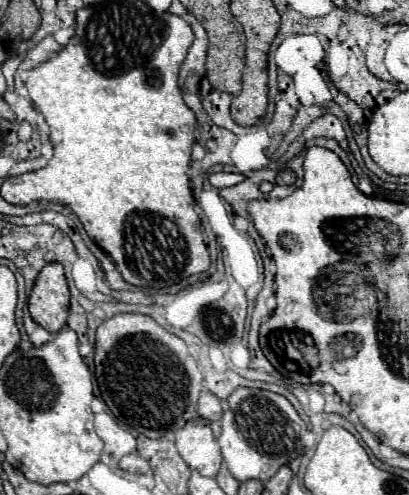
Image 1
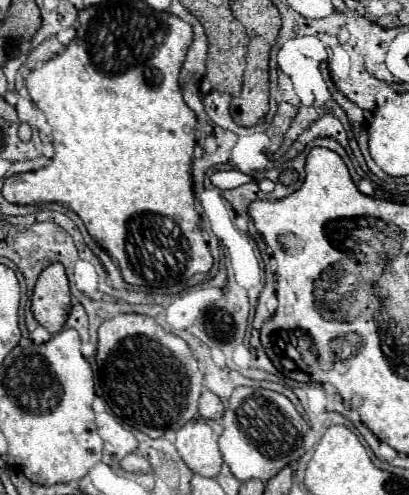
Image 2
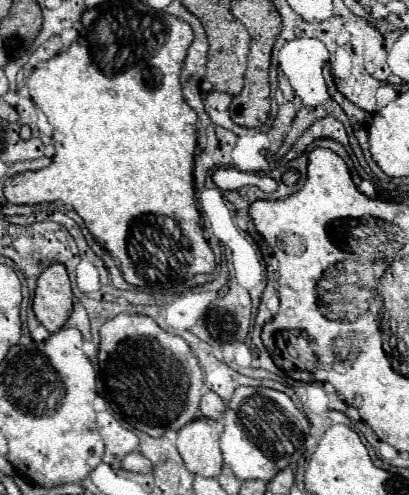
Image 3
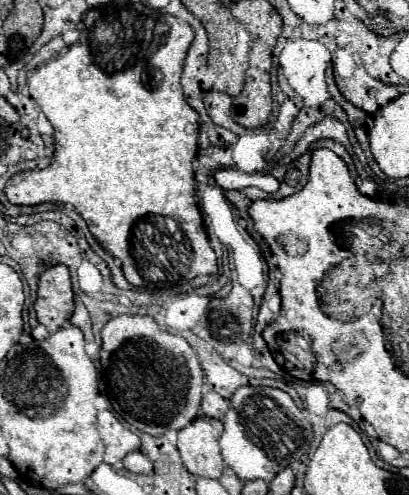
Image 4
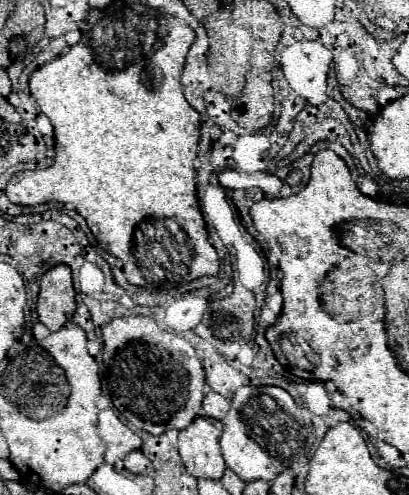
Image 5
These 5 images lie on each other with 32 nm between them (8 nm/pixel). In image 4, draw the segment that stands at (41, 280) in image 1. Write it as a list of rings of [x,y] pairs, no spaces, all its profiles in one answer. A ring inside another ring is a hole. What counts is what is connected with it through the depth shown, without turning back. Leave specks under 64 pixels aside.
[[[54,264],[52,268],[44,270],[38,280],[34,302],[38,322],[44,324],[50,332],[62,328],[74,312],[72,296],[74,294],[70,284],[70,272],[64,264]]]

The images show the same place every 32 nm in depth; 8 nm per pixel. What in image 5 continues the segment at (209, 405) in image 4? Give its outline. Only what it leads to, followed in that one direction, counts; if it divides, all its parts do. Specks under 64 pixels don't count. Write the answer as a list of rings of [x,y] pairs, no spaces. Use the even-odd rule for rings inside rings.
[[[206,392],[204,402],[202,402],[202,412],[204,412],[206,416],[216,418],[216,420],[222,420],[228,410],[230,410],[230,402],[228,402],[226,398],[222,398],[222,396],[216,394],[216,392]]]

